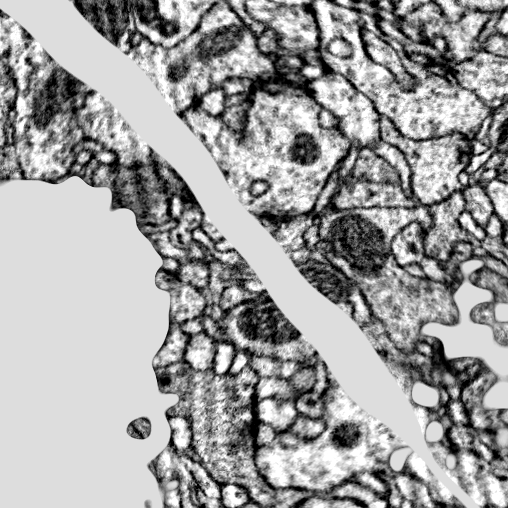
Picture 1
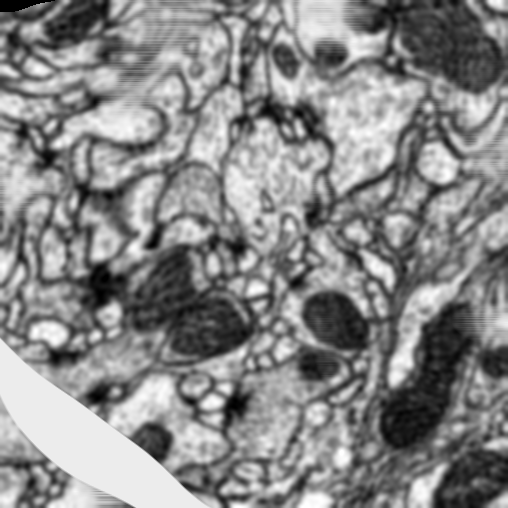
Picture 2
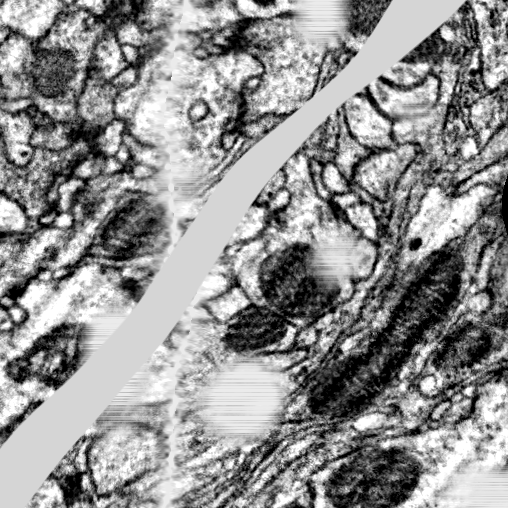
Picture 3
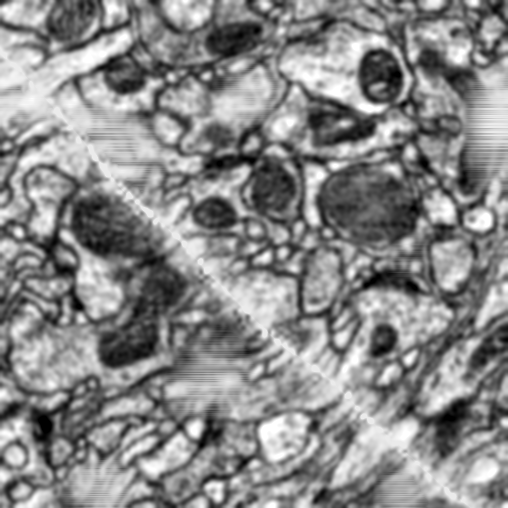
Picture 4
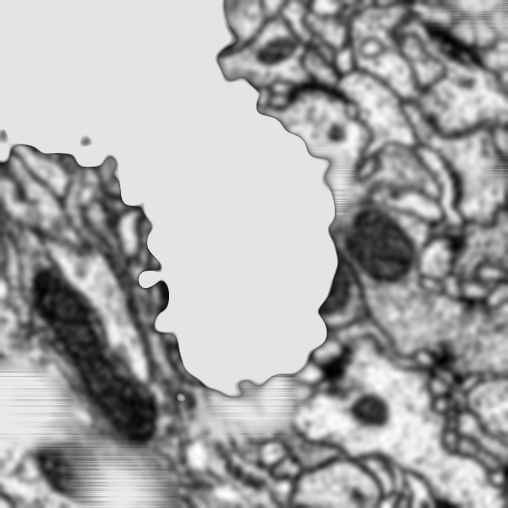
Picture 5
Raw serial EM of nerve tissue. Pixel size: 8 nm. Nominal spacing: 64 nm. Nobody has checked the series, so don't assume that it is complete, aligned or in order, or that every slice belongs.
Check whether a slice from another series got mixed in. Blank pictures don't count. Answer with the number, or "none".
none

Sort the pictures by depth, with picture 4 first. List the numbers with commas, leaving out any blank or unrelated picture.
4, 1, 5, 2, 3

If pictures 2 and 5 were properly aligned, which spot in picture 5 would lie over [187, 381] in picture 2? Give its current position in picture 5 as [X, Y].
[331, 342]

